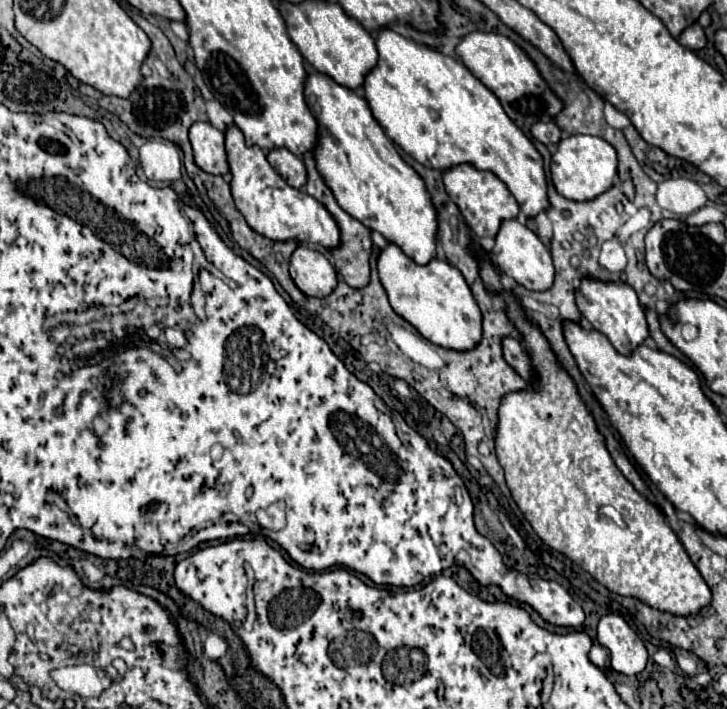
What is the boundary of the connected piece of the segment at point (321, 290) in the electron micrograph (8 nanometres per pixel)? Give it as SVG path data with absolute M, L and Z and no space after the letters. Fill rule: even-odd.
M298 247L290 259L290 277L310 297L326 297L336 289L336 269L312 247Z

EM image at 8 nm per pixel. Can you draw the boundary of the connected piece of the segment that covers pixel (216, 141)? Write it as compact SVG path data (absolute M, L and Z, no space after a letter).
M194 123L190 127L190 143L194 147L196 165L210 175L228 175L228 155L226 155L226 137L222 131L206 123Z

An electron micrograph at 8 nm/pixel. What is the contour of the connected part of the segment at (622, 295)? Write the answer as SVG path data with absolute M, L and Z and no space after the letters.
M582 279L582 285L576 293L576 303L580 313L594 325L594 329L606 335L616 351L622 355L632 355L632 351L650 337L646 315L638 301L638 295L626 283L600 283L592 279Z

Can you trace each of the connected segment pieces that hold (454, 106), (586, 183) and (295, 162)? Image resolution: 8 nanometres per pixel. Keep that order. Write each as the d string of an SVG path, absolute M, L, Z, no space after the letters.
M382 29L376 39L378 47L378 65L372 73L368 73L364 81L364 97L376 117L376 121L386 129L386 135L400 145L408 155L412 155L418 163L448 171L456 165L468 163L482 171L492 171L498 179L506 183L514 199L518 201L522 213L534 219L538 213L550 209L548 201L548 183L544 173L544 159L532 145L532 141L516 127L516 123L504 113L498 97L482 85L462 63L456 59L408 39L392 29Z
M570 135L558 143L558 151L552 155L552 181L560 195L574 201L592 201L606 193L618 175L618 157L614 147L602 137L594 135Z
M274 149L268 153L270 165L284 177L284 181L296 189L306 185L306 167L300 157L292 155L288 149Z

